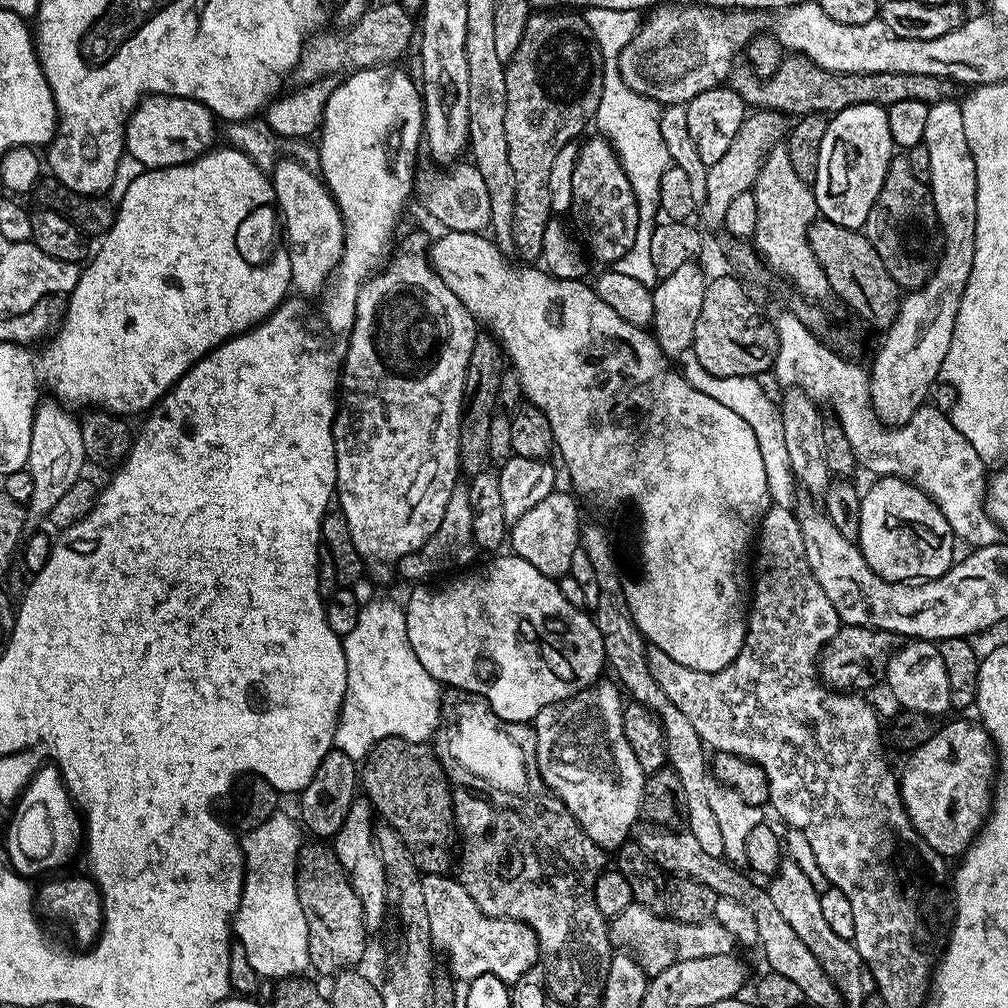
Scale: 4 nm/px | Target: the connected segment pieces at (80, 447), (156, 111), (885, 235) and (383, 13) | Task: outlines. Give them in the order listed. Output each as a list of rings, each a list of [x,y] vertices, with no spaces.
[[[55,398],[41,399],[36,406],[32,433],[30,434],[30,454],[28,455],[27,472],[30,478],[34,478],[34,494],[30,497],[27,507],[36,516],[47,517],[52,507],[74,486],[74,482],[82,479],[80,472],[86,465],[84,443],[80,429],[80,421],[74,415],[71,416],[69,409],[61,401]]]
[[[147,95],[133,110],[124,127],[124,146],[146,170],[169,168],[196,160],[203,152],[209,151],[217,143],[216,124],[217,117],[202,102],[181,96]]]
[[[893,155],[890,166],[886,170],[886,178],[882,182],[882,190],[870,210],[868,220],[862,231],[874,246],[874,250],[878,250],[878,258],[882,258],[882,266],[886,266],[890,278],[894,278],[894,282],[899,284],[901,289],[920,288],[930,279],[936,268],[936,255],[942,247],[940,223],[936,220],[932,189],[928,187],[925,181],[914,178],[914,174],[910,171],[907,155]]]
[[[392,2],[392,4],[380,4],[377,6],[369,7],[368,11],[362,14],[361,17],[358,17],[351,25],[348,27],[345,27],[343,30],[337,30],[338,32],[324,32],[328,30],[320,30],[317,31],[315,34],[308,37],[307,40],[304,41],[304,49],[302,50],[302,54],[300,55],[300,61],[296,63],[296,71],[294,73],[294,80],[297,80],[296,84],[303,86],[314,82],[323,81],[325,78],[332,78],[332,75],[335,74],[335,72],[343,73],[345,70],[359,70],[361,68],[375,68],[377,66],[388,66],[391,65],[393,62],[399,61],[396,60],[399,58],[400,55],[403,54],[404,51],[408,48],[408,43],[413,43],[414,37],[417,35],[418,32],[418,24],[415,19],[410,15],[408,11],[405,10],[405,8],[400,5],[398,2]]]

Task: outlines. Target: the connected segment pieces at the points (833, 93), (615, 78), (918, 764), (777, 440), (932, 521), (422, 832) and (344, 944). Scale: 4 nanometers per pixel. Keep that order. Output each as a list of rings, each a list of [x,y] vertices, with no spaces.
[[[795,54],[787,55],[775,74],[765,78],[757,76],[751,65],[735,65],[728,74],[726,84],[742,98],[747,107],[783,112],[788,116],[813,112],[835,114],[854,105],[889,107],[903,100],[922,101],[931,106],[938,101],[953,99],[958,91],[955,81],[941,76],[890,71],[832,72]]]
[[[594,8],[590,12],[590,23],[592,25],[592,33],[596,39],[596,45],[600,51],[600,57],[602,58],[603,74],[606,77],[602,98],[598,102],[598,110],[594,117],[594,125],[596,124],[597,130],[600,131],[597,133],[603,139],[609,141],[615,150],[622,170],[626,170],[626,178],[634,190],[634,198],[636,199],[636,237],[634,238],[634,246],[630,246],[630,250],[626,254],[622,254],[622,258],[616,260],[614,271],[618,274],[626,274],[630,278],[636,278],[638,282],[643,284],[648,284],[650,280],[650,265],[648,263],[650,258],[650,234],[658,220],[658,205],[660,203],[658,186],[660,185],[662,174],[670,166],[670,161],[668,151],[666,150],[666,142],[662,142],[659,105],[655,100],[630,90],[630,86],[626,86],[626,82],[622,82],[622,74],[620,73],[620,55],[626,46],[626,42],[630,42],[630,38],[634,38],[634,34],[640,29],[642,16],[641,13],[634,10]]]
[[[952,720],[945,728],[937,727],[926,746],[918,746],[907,757],[904,777],[898,780],[900,801],[908,812],[910,822],[920,833],[920,837],[945,858],[959,858],[975,841],[976,835],[984,827],[994,799],[994,781],[998,775],[998,753],[994,741],[984,725],[972,720]]]
[[[694,358],[689,359],[689,364],[682,368],[683,375],[694,386],[694,390],[702,390],[702,394],[710,394],[722,402],[722,406],[734,410],[750,430],[754,430],[754,438],[758,438],[758,450],[762,450],[762,466],[766,466],[766,486],[768,487],[771,499],[776,502],[784,502],[788,496],[788,488],[794,488],[796,478],[790,470],[790,457],[786,451],[786,438],[782,431],[782,418],[780,409],[775,399],[768,397],[768,392],[754,376],[731,376],[722,378],[710,374]]]
[[[882,476],[871,481],[873,484],[869,486],[868,492],[866,491],[860,498],[860,539],[858,541],[860,545],[860,553],[866,558],[866,562],[870,566],[870,570],[874,570],[874,574],[878,574],[882,578],[887,580],[902,580],[905,582],[919,582],[922,580],[933,580],[938,578],[942,574],[946,574],[949,568],[954,563],[954,555],[952,551],[958,547],[958,541],[953,536],[950,530],[950,522],[946,522],[946,518],[942,514],[942,510],[938,510],[938,506],[926,495],[920,488],[915,488],[910,482],[906,482],[902,478],[897,476]]]
[[[391,736],[390,738],[382,738],[382,742],[375,744],[367,756],[364,757],[362,763],[358,768],[358,784],[362,789],[363,795],[366,797],[369,804],[373,809],[378,810],[384,817],[382,817],[383,823],[388,824],[396,831],[402,838],[402,842],[410,850],[412,855],[412,861],[416,863],[416,867],[420,869],[424,874],[444,874],[449,871],[448,867],[453,867],[454,864],[454,852],[448,847],[453,847],[454,844],[454,821],[452,819],[452,787],[448,785],[448,775],[444,773],[444,768],[440,765],[440,759],[437,758],[435,751],[427,743],[419,744],[418,742],[410,742],[409,740],[403,740],[400,736]]]
[[[324,842],[305,843],[300,850],[296,863],[296,889],[298,902],[302,902],[302,914],[306,914],[308,927],[308,959],[313,969],[320,972],[335,974],[351,969],[362,958],[365,941],[369,932],[362,922],[362,902],[358,902],[358,894],[354,894],[354,886],[350,886],[350,878],[345,874],[344,867],[338,862],[335,852]]]

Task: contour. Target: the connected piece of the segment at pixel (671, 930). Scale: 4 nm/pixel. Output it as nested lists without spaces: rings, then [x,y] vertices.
[[[633,903],[622,910],[622,914],[611,917],[610,935],[617,949],[627,950],[638,962],[638,966],[651,978],[673,966],[676,962],[689,961],[690,958],[726,955],[734,948],[734,941],[715,918],[698,922],[678,922],[645,906]]]

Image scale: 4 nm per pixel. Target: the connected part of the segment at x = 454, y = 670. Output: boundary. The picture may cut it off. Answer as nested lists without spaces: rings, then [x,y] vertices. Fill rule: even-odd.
[[[497,555],[492,558],[497,558],[497,560],[490,561],[485,566],[484,573],[472,572],[468,577],[457,575],[452,578],[457,578],[457,580],[442,585],[437,592],[432,588],[428,588],[432,586],[413,587],[416,589],[409,594],[408,604],[405,603],[403,609],[406,614],[406,634],[410,638],[410,646],[414,650],[414,654],[418,654],[418,662],[422,662],[422,666],[426,666],[426,670],[435,680],[439,680],[441,685],[449,688],[461,688],[467,692],[478,694],[492,707],[494,714],[498,714],[498,718],[523,724],[535,721],[537,714],[546,706],[562,700],[569,700],[571,696],[578,695],[582,689],[592,687],[597,680],[601,679],[603,672],[600,671],[605,671],[606,661],[604,659],[602,638],[598,634],[595,619],[583,607],[571,605],[560,593],[557,581],[553,577],[534,570],[534,566],[530,566],[530,562],[526,562],[518,555],[507,555]]]

